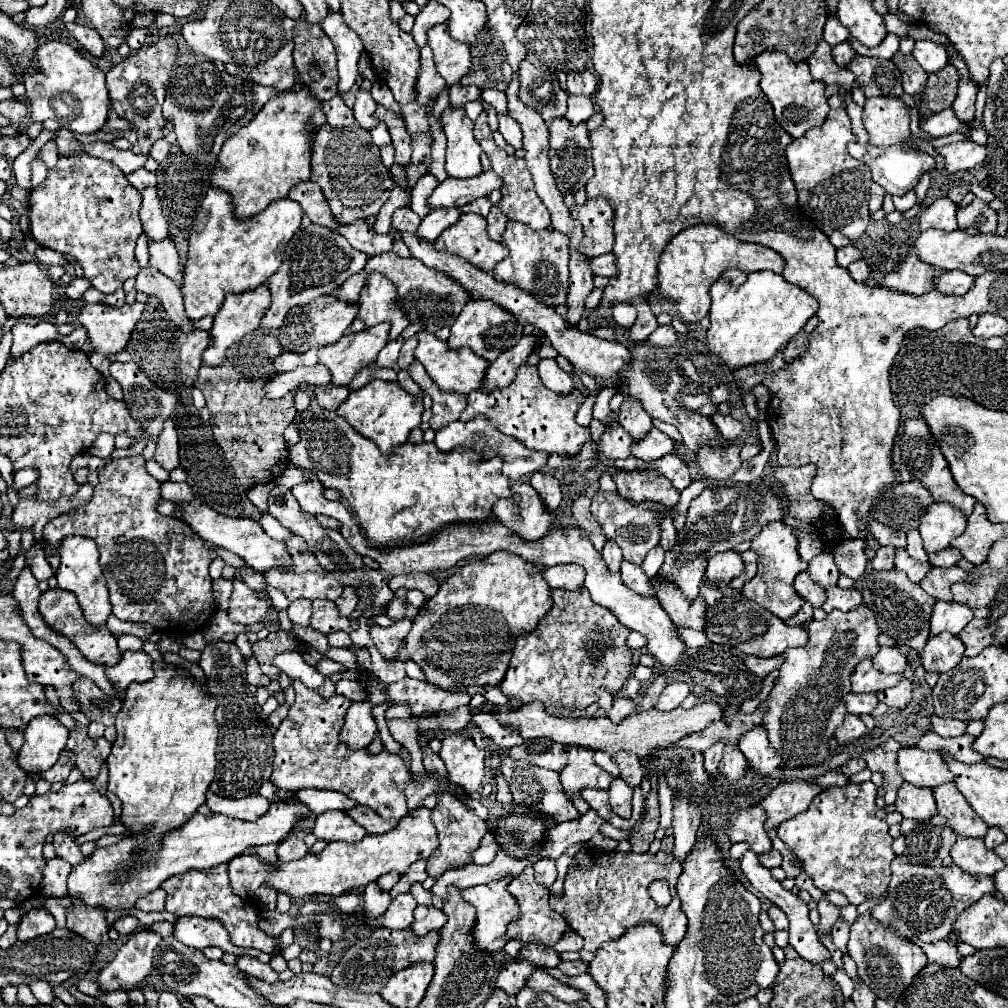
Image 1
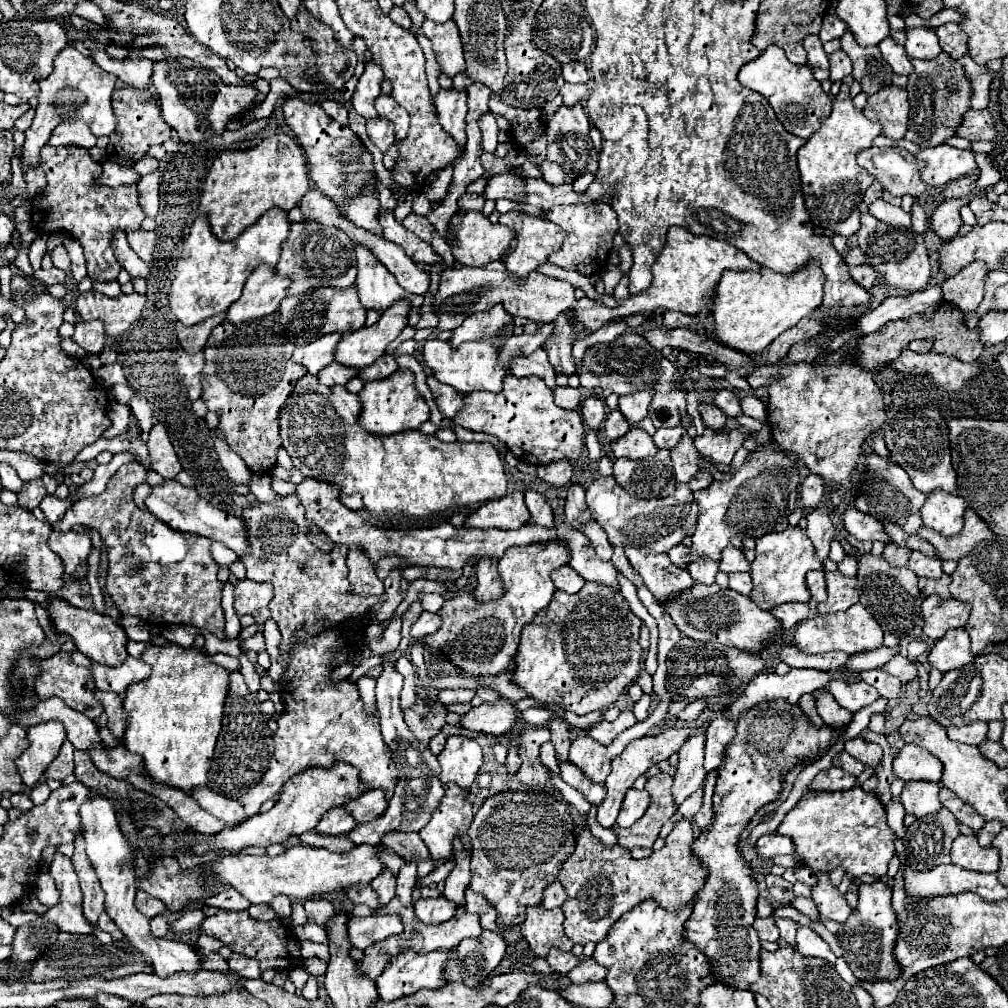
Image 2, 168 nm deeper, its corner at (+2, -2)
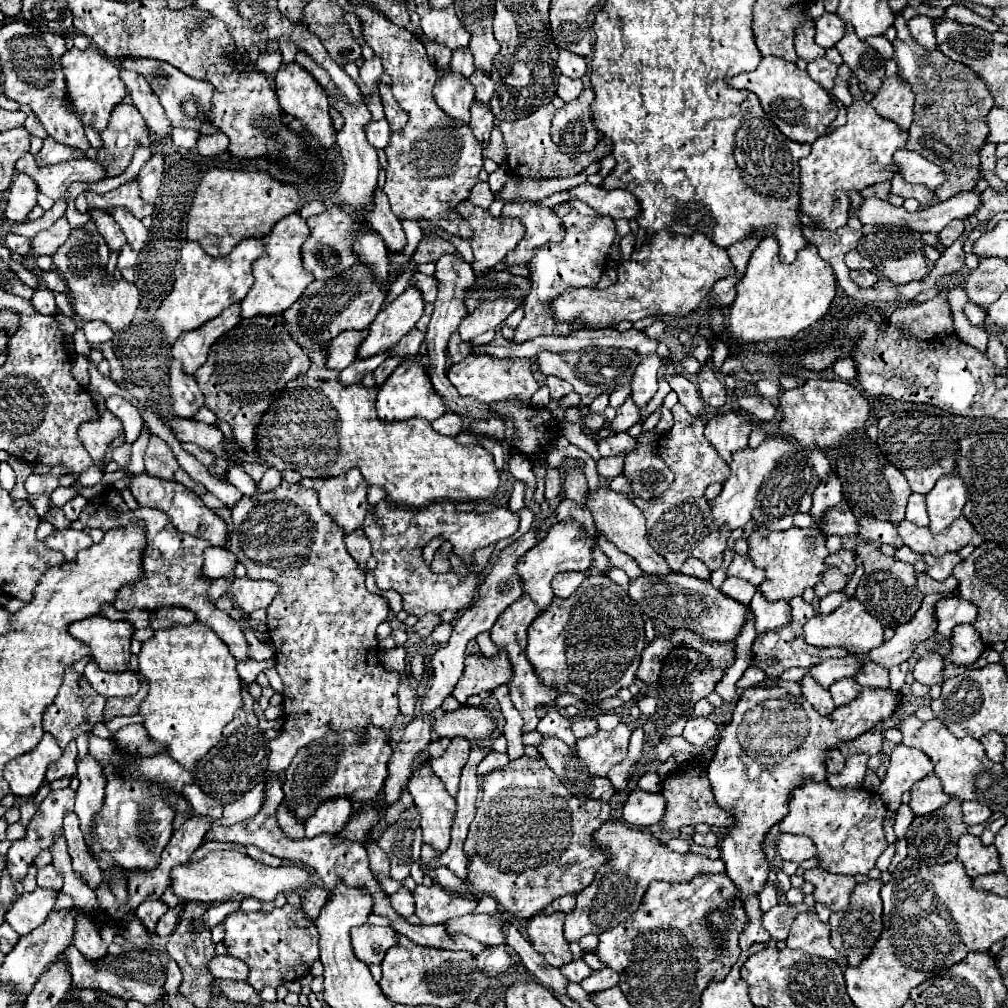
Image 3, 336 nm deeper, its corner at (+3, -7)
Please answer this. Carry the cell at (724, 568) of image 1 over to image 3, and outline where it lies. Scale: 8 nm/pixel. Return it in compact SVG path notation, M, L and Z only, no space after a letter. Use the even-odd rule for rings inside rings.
M736 555L730 563L730 567L726 569L726 575L728 577L740 577L752 585L760 585L760 581L764 579L764 571L760 571L758 567L754 567L754 563L750 561L750 557L742 557L742 555Z

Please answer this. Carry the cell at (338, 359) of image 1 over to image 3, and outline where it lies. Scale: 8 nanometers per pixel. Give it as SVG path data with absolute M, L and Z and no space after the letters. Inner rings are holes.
M408 287L396 301L378 313L368 327L368 337L358 347L358 359L368 359L380 351L392 349L422 317L424 301L416 287Z

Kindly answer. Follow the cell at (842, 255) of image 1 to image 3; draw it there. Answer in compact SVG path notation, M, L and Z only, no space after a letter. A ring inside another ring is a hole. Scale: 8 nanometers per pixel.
M850 251L850 253L846 255L846 265L848 265L850 269L874 269L874 265L872 265L868 259L864 259L858 251Z

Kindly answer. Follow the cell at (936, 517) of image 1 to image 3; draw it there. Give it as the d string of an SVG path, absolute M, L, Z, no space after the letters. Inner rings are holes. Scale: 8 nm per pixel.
M958 473L938 479L934 489L926 495L926 501L930 515L930 531L932 533L944 531L962 515L966 503L964 481L958 477Z

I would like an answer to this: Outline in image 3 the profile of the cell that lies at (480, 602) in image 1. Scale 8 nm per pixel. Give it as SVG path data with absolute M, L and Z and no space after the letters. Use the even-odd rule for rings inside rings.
M568 521L568 523L556 523L554 527L550 527L548 535L536 547L532 547L526 555L522 555L520 561L516 563L516 573L522 579L524 595L528 595L540 607L540 611L546 611L554 597L552 587L550 587L552 577L560 571L586 571L592 561L594 543L596 543L596 539L588 539L580 531L578 523Z

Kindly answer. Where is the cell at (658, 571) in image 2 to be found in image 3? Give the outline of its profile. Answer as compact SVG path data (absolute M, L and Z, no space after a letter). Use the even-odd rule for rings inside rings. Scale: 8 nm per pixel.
M600 487L596 493L588 495L588 509L594 515L596 521L596 529L608 537L608 541L612 541L618 549L622 549L626 555L630 555L642 569L642 573L646 575L670 575L672 569L668 567L668 563L664 561L664 557L660 557L650 543L646 541L646 521L642 511L626 497L620 495L608 487Z

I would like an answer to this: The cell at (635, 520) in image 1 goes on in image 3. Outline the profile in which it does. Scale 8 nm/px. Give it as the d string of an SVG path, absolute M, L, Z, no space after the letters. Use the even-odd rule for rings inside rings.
M680 403L672 407L672 415L674 415L674 427L658 441L658 453L674 473L674 483L670 485L670 489L656 499L642 501L630 493L628 479L624 475L616 477L610 483L610 487L618 493L628 495L634 501L634 505L644 513L646 529L648 529L646 539L656 549L656 553L668 561L672 571L678 571L686 557L696 557L704 561L710 571L716 571L722 565L722 553L726 549L726 539L730 537L730 531L718 529L714 525L710 517L708 501L704 499L704 489L710 483L726 481L730 475L730 467L716 455L712 445L704 439L702 435L706 425L704 419L692 417L686 411L686 407Z

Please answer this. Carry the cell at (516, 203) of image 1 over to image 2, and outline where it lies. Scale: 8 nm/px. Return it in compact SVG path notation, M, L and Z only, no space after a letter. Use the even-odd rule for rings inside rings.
M483 114L479 118L479 126L481 126L481 134L483 134L483 150L495 150L497 148L497 120L493 114Z

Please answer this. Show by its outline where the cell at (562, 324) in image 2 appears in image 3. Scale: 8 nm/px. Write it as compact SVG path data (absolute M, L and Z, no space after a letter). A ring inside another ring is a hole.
M546 377L546 385L550 387L552 399L562 399L562 397L566 397L566 395L572 391L572 385L566 383L566 381L560 379L560 377Z

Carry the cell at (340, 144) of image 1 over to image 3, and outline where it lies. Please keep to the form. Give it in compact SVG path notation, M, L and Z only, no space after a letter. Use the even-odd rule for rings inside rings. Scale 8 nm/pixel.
M290 63L290 65L282 65L278 75L276 75L276 93L278 93L278 101L280 101L280 107L284 113L296 117L302 121L304 129L314 137L318 139L318 143L326 149L332 149L334 143L336 143L336 129L332 127L330 123L330 115L328 115L328 109L330 109L330 103L328 103L328 95L326 91L316 83L316 79L312 79L312 75L300 67L298 63Z

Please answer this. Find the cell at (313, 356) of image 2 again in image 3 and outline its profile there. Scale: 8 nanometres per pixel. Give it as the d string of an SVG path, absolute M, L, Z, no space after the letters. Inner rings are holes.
M366 329L364 331L344 331L338 337L334 337L328 347L326 347L326 367L328 369L336 369L342 371L344 367L348 367L354 359L356 359L356 349L364 339Z

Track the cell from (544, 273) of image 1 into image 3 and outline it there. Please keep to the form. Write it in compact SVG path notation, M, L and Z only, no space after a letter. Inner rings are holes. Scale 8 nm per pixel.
M510 201L504 205L502 213L520 219L520 223L526 227L524 239L506 255L508 265L528 265L536 247L542 247L544 243L560 243L560 239L564 239L564 225L552 209L538 207L532 201Z

